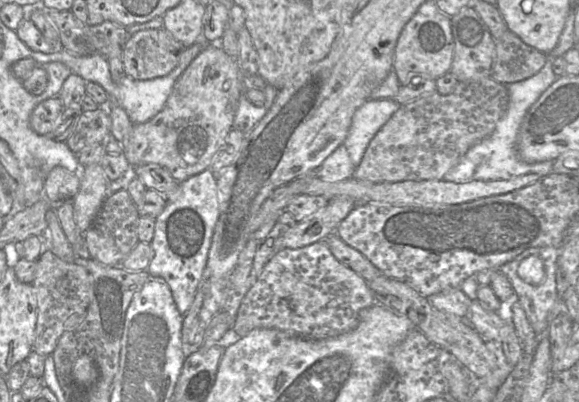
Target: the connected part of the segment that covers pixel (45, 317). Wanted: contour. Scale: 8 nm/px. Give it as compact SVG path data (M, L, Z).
M47 251L37 260L32 287L37 299L33 351L47 357L54 352L62 334L75 329L85 319L91 299L92 277L81 265L65 262L52 251Z

